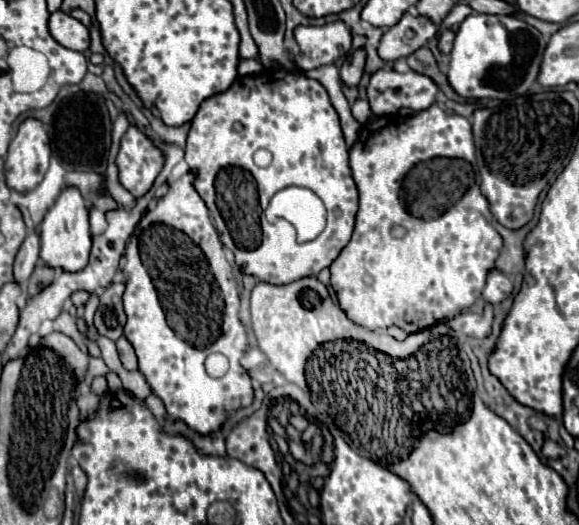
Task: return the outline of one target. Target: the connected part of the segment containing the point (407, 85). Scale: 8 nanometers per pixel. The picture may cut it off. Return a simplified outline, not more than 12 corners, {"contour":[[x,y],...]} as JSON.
{"contour":[[378,69],[368,83],[374,115],[434,103],[436,83],[416,71]]}

